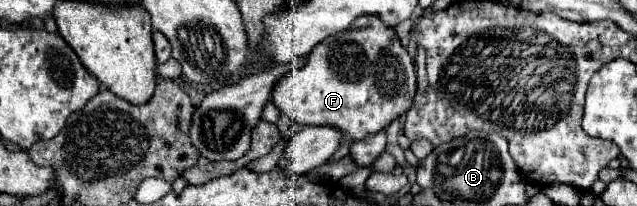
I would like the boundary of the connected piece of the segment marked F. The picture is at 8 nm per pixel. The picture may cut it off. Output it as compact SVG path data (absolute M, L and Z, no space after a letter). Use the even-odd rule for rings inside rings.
M370 18L368 28L346 30L344 34L338 34L338 38L328 38L316 46L304 68L292 70L276 82L272 102L300 126L332 126L342 132L344 140L356 142L382 132L392 120L406 114L414 94L416 70L408 50L400 44L392 28ZM348 44L360 54L342 56L340 48L346 46L348 50Z

